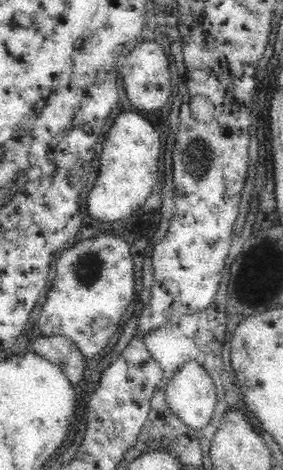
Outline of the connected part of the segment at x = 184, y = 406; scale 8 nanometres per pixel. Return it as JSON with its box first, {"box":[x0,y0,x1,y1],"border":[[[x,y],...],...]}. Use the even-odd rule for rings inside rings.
{"box":[165,359,218,430],"border":[[[189,359],[178,366],[174,375],[165,387],[168,407],[178,416],[186,426],[192,430],[201,430],[209,425],[213,411],[218,405],[217,390],[212,376],[196,359]]]}

